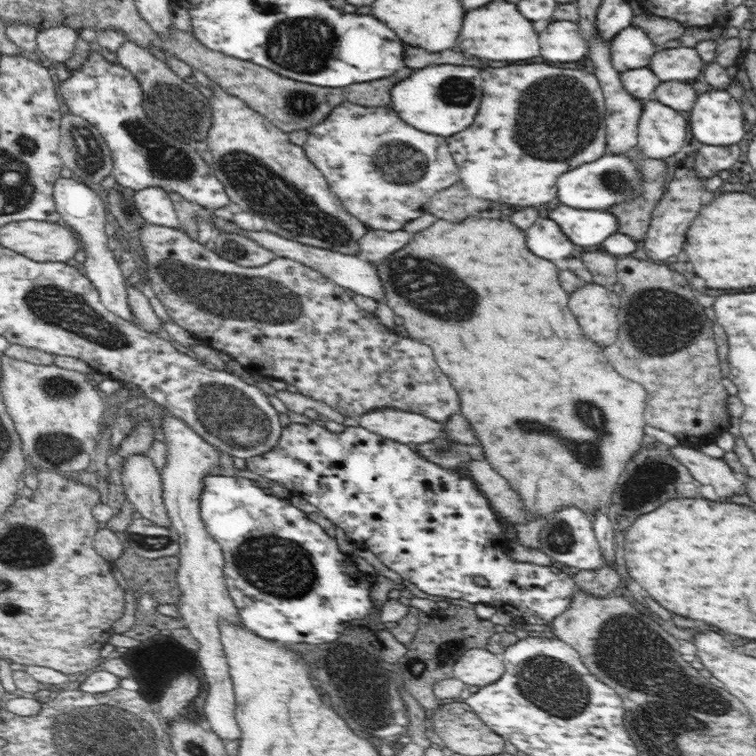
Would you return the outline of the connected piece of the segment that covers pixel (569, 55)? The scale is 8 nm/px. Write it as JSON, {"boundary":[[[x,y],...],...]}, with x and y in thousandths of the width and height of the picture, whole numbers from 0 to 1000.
{"boundary":[[[733,28],[714,42],[714,74],[725,82],[762,82],[776,74],[776,58],[762,29]]]}

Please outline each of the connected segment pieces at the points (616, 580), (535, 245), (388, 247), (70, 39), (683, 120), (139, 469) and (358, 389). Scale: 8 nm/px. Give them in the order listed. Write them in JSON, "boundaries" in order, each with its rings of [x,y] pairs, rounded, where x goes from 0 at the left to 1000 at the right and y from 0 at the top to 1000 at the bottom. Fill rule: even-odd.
{"boundaries":[[[[800,743],[788,754],[762,754],[757,766],[762,771],[762,780],[770,779],[792,791],[802,791],[812,778],[825,772],[817,755]]],[[[728,288],[709,291],[706,299],[701,299],[696,304],[696,312],[698,312],[698,328],[709,339],[725,341],[730,347],[743,344],[743,341],[754,341],[759,333],[759,323]]],[[[489,303],[479,317],[474,317],[474,339],[483,345],[497,349],[521,336],[526,328],[534,328],[542,320],[542,310],[529,307],[513,307]]],[[[73,33],[71,37],[50,40],[48,58],[61,77],[85,83],[95,77],[103,46],[103,42],[91,34]]],[[[869,132],[852,134],[847,156],[843,194],[851,206],[878,212],[911,188],[909,153]]],[[[176,602],[165,607],[159,624],[165,657],[188,685],[214,698],[226,698],[216,656],[210,620],[196,603]]],[[[196,294],[188,302],[183,302],[183,307],[179,311],[184,313],[189,325],[189,333],[193,336],[193,352],[196,354],[193,369],[198,372],[198,381],[204,384],[209,397],[217,403],[217,409],[228,426],[243,434],[243,437],[251,438],[271,458],[294,464],[307,472],[307,475],[316,478],[331,495],[340,495],[347,497],[347,500],[366,501],[376,504],[380,509],[389,509],[394,515],[396,521],[433,534],[438,541],[454,548],[456,552],[474,553],[479,548],[484,548],[484,545],[511,538],[549,545],[587,560],[598,548],[608,546],[608,528],[604,517],[599,513],[594,500],[583,492],[571,460],[545,447],[525,444],[521,437],[516,438],[511,431],[507,431],[495,414],[484,413],[484,410],[475,407],[466,393],[458,388],[455,380],[431,368],[419,357],[393,344],[368,339],[362,344],[347,349],[347,352],[323,353],[310,345],[294,341],[284,332],[274,329],[270,323],[255,317],[243,304],[209,299]]]]}

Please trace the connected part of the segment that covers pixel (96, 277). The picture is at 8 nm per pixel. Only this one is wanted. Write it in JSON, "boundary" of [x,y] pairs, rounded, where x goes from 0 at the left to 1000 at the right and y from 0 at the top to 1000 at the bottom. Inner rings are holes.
{"boundary":[[[97,234],[77,235],[71,241],[70,261],[75,279],[81,286],[81,294],[101,307],[107,325],[111,327],[114,336],[114,344],[110,347],[111,357],[114,357],[111,362],[127,380],[135,402],[146,414],[177,429],[179,418],[176,418],[176,411],[169,403],[167,364],[157,348],[153,347],[148,332],[143,329],[143,312],[138,308],[138,299],[146,288],[135,262],[127,255],[127,251],[119,249],[119,245],[111,245],[106,238]]]}

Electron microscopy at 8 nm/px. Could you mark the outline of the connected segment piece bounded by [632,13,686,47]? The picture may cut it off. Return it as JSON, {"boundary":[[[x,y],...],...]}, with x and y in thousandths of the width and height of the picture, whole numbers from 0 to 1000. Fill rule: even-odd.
{"boundary":[[[854,17],[841,21],[836,26],[836,33],[849,36],[857,44],[857,49],[862,52],[862,56],[873,62],[880,56],[886,56],[886,53],[898,53],[905,48],[907,40],[907,34],[897,28]]]}

